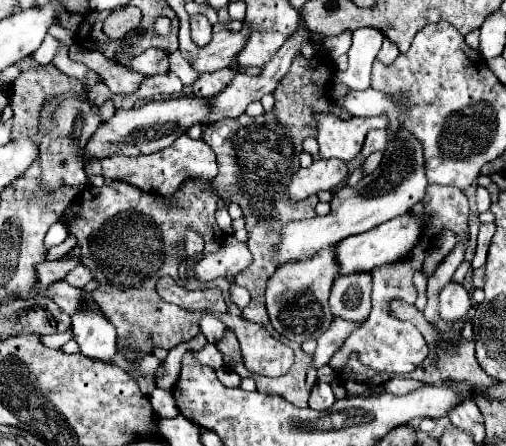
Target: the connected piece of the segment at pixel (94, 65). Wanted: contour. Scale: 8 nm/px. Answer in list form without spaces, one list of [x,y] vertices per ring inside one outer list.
[[[75,43],[69,47],[69,57],[73,61],[85,63],[91,71],[101,75],[105,79],[107,87],[111,89],[111,93],[129,95],[135,89],[139,89],[141,81],[145,79],[143,73],[131,71],[127,67],[121,67],[121,65],[115,65],[107,57],[103,57],[99,51],[87,51],[87,49],[83,49],[83,47],[75,45]]]

